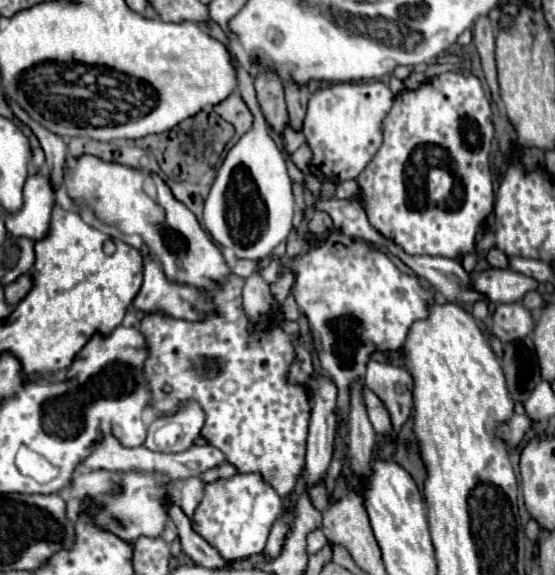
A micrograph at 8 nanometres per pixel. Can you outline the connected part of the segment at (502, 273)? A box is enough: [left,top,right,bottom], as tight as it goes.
[470,268,538,304]

